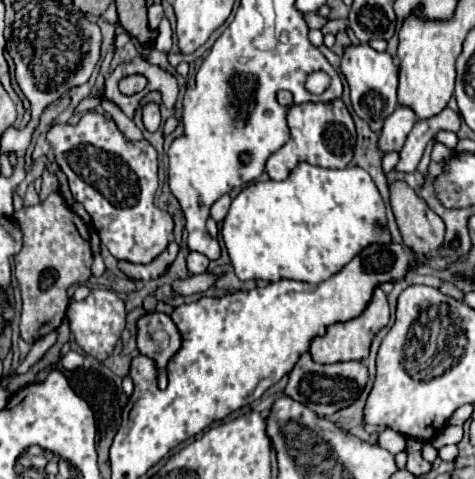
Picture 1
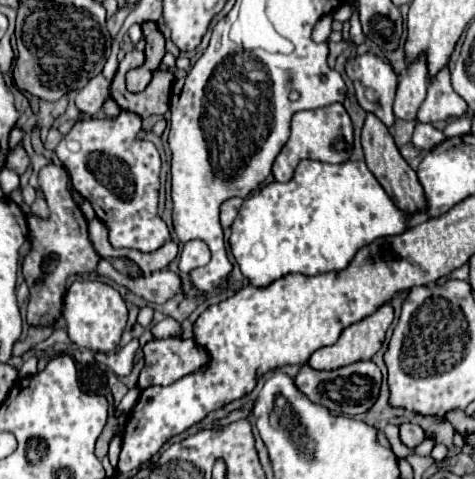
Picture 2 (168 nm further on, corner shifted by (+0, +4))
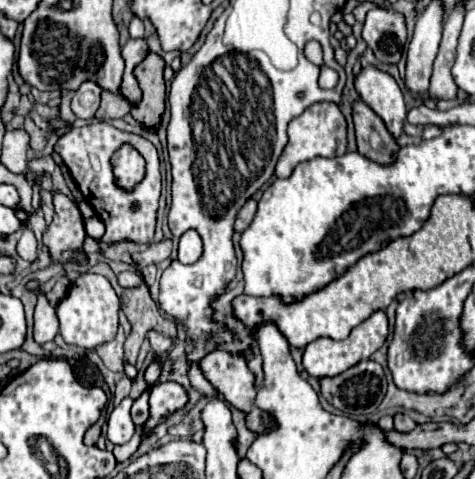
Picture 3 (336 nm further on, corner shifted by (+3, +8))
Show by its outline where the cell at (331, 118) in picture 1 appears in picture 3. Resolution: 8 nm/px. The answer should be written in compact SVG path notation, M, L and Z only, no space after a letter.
M334 102L312 104L310 108L306 108L300 116L296 116L288 124L288 138L290 140L276 164L278 178L288 178L292 174L294 166L304 160L312 160L316 156L326 156L326 158L344 156L346 154L346 118L340 112L338 104L334 104Z

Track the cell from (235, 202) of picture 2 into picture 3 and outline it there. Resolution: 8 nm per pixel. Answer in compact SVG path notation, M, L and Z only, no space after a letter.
M250 198L250 200L240 208L240 212L238 212L238 216L236 216L236 222L234 222L234 230L236 230L236 232L242 232L242 230L252 222L254 214L256 214L256 200Z

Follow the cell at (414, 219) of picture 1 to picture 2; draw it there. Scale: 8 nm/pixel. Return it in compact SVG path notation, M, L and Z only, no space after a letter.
M367 114L365 124L363 124L363 132L361 132L361 144L363 144L363 152L365 152L365 162L367 168L373 172L373 176L379 180L379 184L385 188L385 192L393 198L393 202L405 210L405 212L421 212L425 210L425 198L423 198L423 188L417 180L415 170L405 162L405 158L399 154L399 148L395 146L393 136L389 134L389 128L373 114Z

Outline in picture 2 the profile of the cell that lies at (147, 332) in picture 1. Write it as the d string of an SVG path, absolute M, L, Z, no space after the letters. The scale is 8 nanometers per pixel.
M151 340L143 348L145 368L139 376L139 390L161 384L169 386L175 380L195 374L211 362L209 352L195 340Z

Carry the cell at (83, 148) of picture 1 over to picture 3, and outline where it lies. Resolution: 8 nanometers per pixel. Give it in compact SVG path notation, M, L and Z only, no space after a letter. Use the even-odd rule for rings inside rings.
M96 122L82 128L72 128L70 132L62 134L54 146L54 152L60 154L62 162L66 164L70 176L78 184L86 202L94 208L96 216L104 222L106 232L100 238L104 244L118 244L118 242L150 244L152 242L154 228L156 228L158 198L160 198L160 166L158 166L158 152L150 140L130 132L122 132L108 122ZM122 144L132 144L146 160L144 180L136 184L132 190L120 188L112 172L110 158L114 156L114 152L118 152Z

